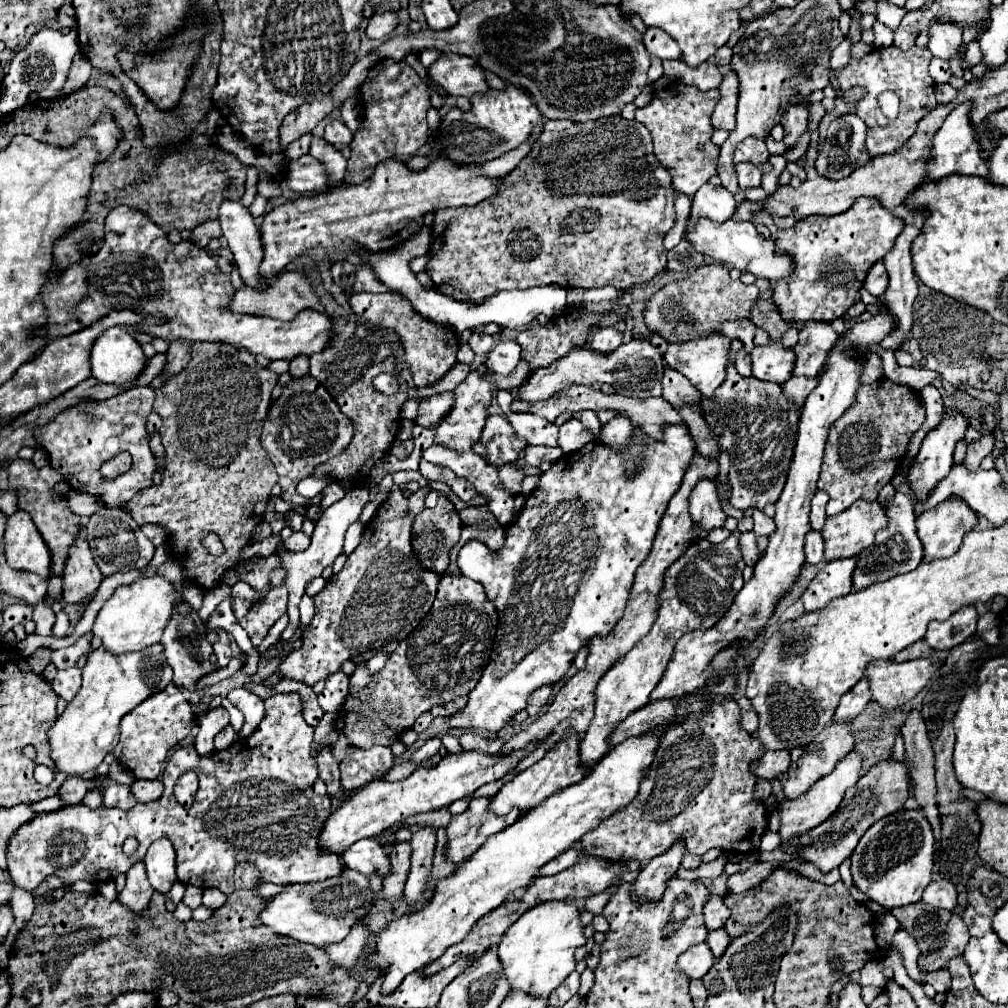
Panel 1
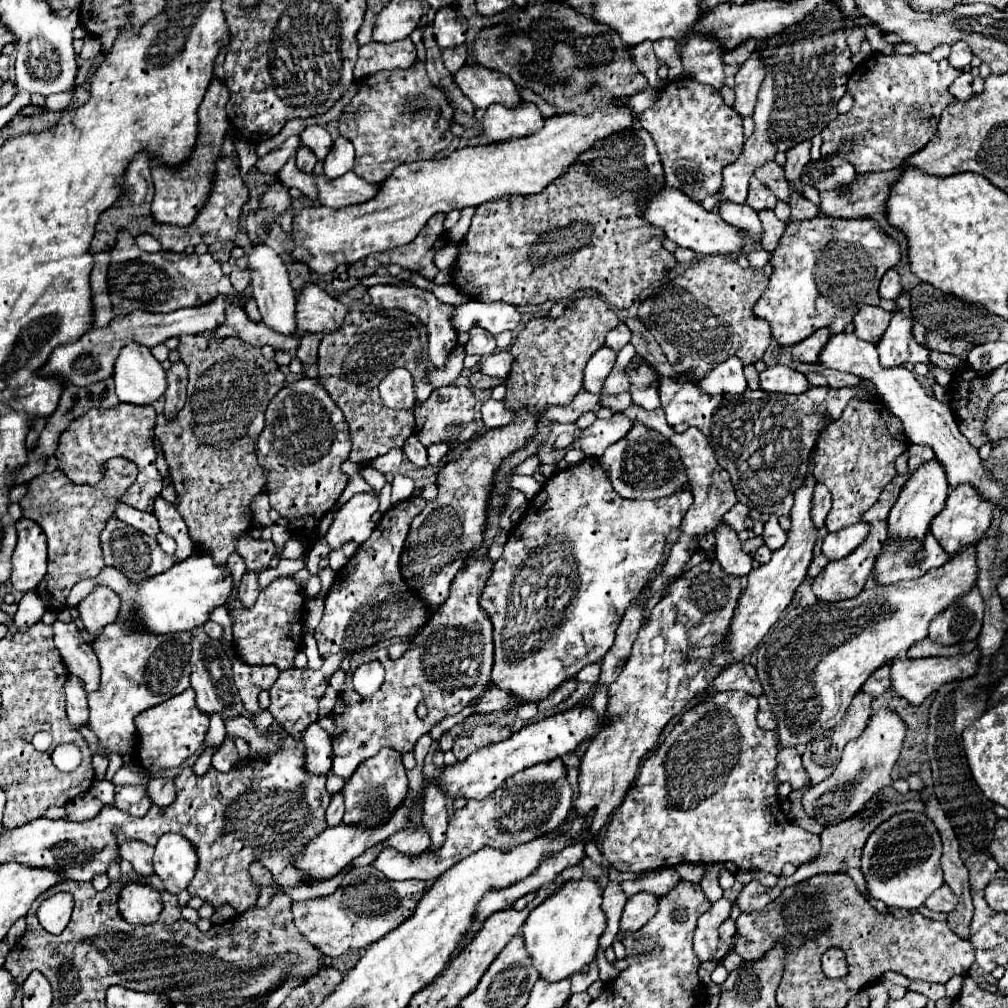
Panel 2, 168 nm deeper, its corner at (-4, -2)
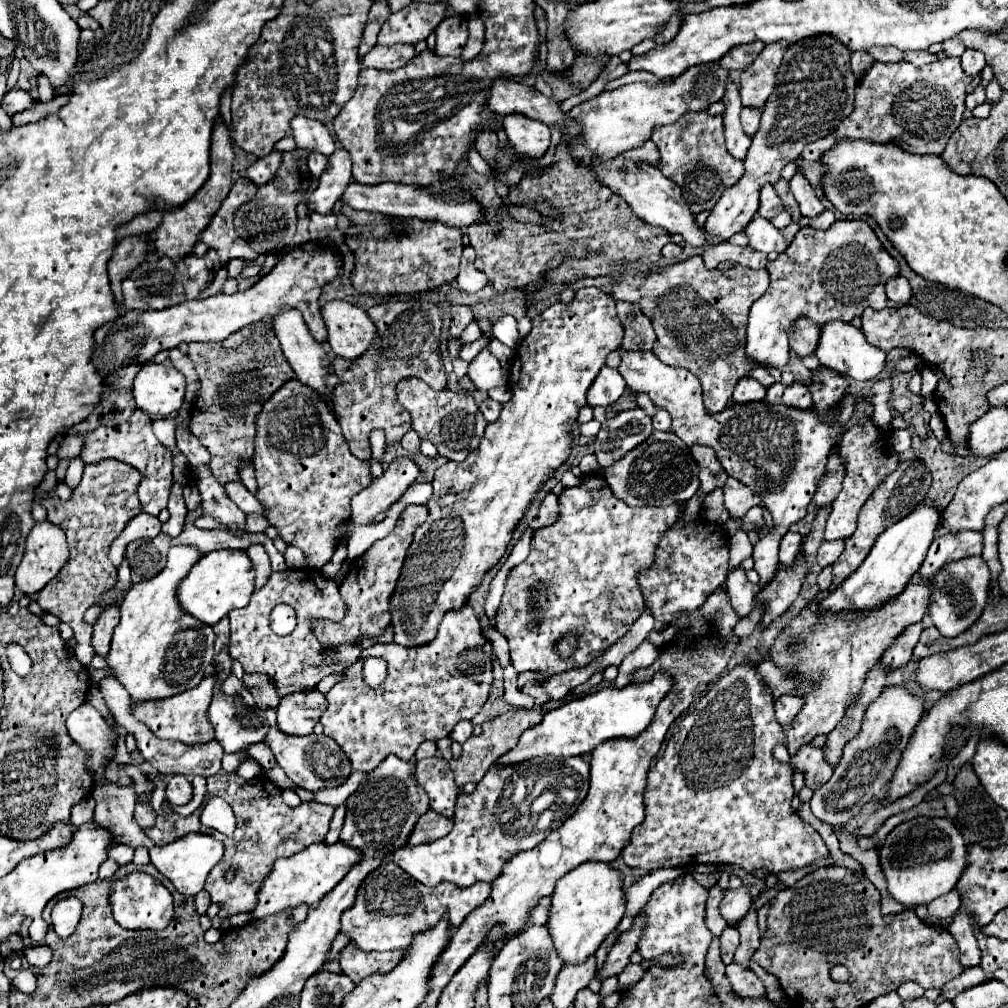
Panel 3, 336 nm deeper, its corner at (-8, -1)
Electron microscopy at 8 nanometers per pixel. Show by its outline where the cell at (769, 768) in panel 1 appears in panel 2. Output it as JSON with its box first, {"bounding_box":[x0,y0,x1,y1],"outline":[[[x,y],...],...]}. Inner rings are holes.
{"bounding_box":[776,747,808,789],"outline":[[[794,747],[778,751],[778,769],[776,769],[778,783],[790,783],[792,789],[800,789],[808,785],[808,775],[802,767],[800,755]]]}

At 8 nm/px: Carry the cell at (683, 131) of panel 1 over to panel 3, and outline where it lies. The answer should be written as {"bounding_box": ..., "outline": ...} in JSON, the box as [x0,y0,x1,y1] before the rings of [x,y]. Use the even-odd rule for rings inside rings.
{"bounding_box":[652,112,744,214],"outline":[[[688,112],[676,124],[654,128],[652,142],[660,150],[658,168],[666,178],[680,186],[684,200],[692,208],[692,214],[700,214],[704,210],[712,210],[722,196],[722,180],[724,190],[740,180],[744,174],[744,162],[728,156],[724,148],[724,126],[722,116],[710,116],[706,112]]]}

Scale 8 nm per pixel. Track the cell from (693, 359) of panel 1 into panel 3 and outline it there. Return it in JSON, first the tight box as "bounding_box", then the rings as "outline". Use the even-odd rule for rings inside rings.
{"bounding_box":[734,376,766,404],"outline":[[[748,376],[740,378],[734,388],[734,402],[738,402],[738,404],[760,402],[760,400],[764,400],[764,396],[766,396],[766,388]]]}

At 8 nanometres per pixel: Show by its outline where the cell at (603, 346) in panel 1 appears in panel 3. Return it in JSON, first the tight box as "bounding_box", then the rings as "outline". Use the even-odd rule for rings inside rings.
{"bounding_box":[588,366,626,406],"outline":[[[604,366],[588,390],[588,404],[590,406],[610,406],[626,392],[626,384],[618,370]]]}

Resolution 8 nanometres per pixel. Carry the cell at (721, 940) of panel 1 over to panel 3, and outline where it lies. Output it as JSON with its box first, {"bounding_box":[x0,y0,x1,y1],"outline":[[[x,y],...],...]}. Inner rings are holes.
{"bounding_box":[726,962,766,1000],"outline":[[[732,962],[730,966],[726,966],[726,976],[736,994],[740,994],[744,998],[746,996],[756,998],[756,1000],[766,998],[766,986],[752,970],[744,970],[740,964]]]}

